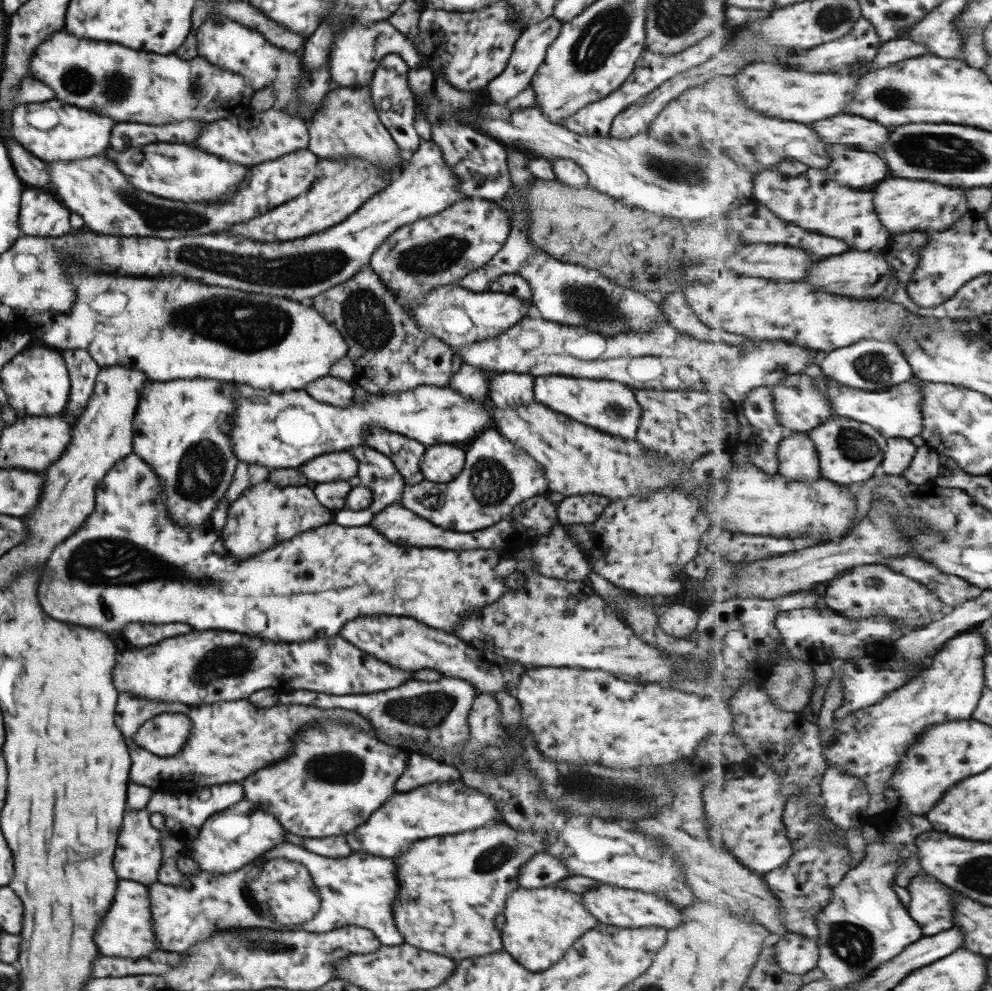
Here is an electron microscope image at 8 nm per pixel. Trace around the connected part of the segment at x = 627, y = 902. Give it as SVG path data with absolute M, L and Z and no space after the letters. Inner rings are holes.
M597 883L591 887L591 890L581 894L581 898L585 902L585 910L589 910L589 914L593 914L592 917L598 923L609 926L621 928L657 926L669 930L683 922L683 906L677 908L672 902L667 902L664 898L657 898L654 894L639 890L627 890L605 883Z

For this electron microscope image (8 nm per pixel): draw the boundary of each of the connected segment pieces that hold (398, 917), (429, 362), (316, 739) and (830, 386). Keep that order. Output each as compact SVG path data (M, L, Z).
M504 823L413 842L409 850L403 850L393 858L393 862L397 862L399 880L399 894L393 902L393 920L403 943L456 961L502 950L502 936L494 918L502 914L507 895L518 888L516 878L520 866L535 853L544 852L543 838L542 832L513 830Z
M365 266L351 278L317 294L308 303L330 322L347 343L346 357L353 364L352 383L373 394L401 392L416 386L447 387L452 350L442 340L421 330L395 304L378 274Z
M317 722L317 726L297 734L292 749L281 760L253 772L241 780L241 786L245 800L273 814L283 830L297 836L323 838L345 834L363 824L393 794L393 782L403 772L405 762L405 752L381 744L355 726Z
M918 376L907 384L893 386L887 391L866 391L839 384L838 381L829 383L821 378L815 378L816 386L828 394L832 403L833 415L845 416L859 422L864 422L876 428L888 439L913 438L924 432L924 381Z

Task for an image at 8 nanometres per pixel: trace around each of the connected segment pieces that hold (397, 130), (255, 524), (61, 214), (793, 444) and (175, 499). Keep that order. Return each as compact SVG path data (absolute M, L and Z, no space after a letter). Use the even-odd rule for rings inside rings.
M385 54L372 74L368 89L379 122L388 130L401 151L413 151L421 143L414 123L414 98L407 84L408 68L399 55Z
M265 480L250 486L228 504L225 524L218 532L228 554L238 560L247 560L278 542L332 522L334 511L323 508L307 486L295 486L281 486Z
M25 188L20 196L17 225L24 236L59 237L71 232L70 210L50 192Z
M789 432L780 444L779 474L795 482L815 482L821 478L819 454L807 432Z
M181 378L179 380L168 380L165 382L151 381L146 382L139 393L139 400L136 406L136 413L132 420L132 453L136 454L145 464L148 464L156 477L159 479L162 488L162 498L165 501L165 509L168 512L168 519L177 526L202 526L207 525L211 511L215 509L217 503L224 496L227 490L238 459L232 453L229 440L230 418L235 410L236 389L233 383L225 381L214 381L205 378Z

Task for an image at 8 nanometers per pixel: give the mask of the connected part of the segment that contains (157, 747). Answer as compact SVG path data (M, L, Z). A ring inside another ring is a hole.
M159 714L147 720L137 734L133 734L133 742L155 756L173 756L187 740L189 726L187 716L183 714Z

